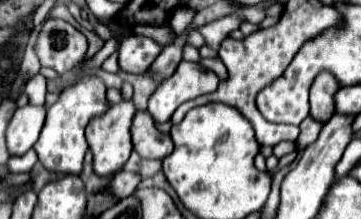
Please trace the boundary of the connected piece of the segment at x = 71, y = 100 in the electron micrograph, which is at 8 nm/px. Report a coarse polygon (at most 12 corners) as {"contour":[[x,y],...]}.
{"contour":[[81,75],[47,109],[35,151],[53,173],[83,171],[85,127],[109,109]]}

